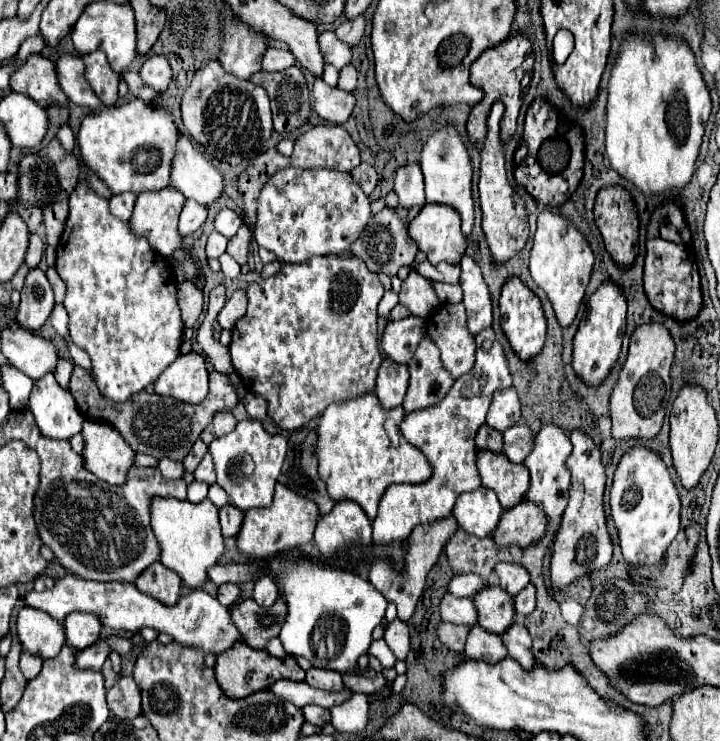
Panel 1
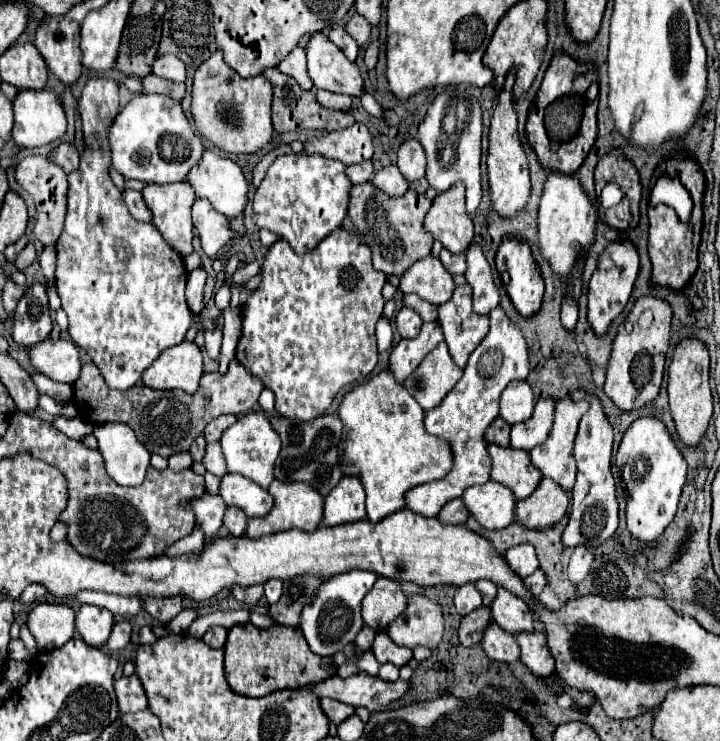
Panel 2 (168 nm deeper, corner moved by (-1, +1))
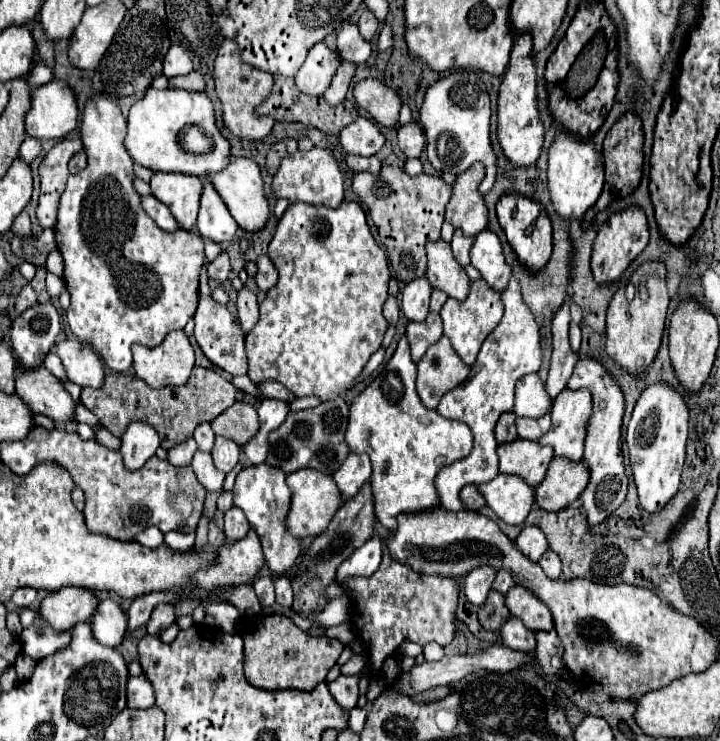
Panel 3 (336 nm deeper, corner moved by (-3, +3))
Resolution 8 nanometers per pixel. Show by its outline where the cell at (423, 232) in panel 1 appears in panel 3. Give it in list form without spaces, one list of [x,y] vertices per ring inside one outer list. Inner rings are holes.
[[[475,163],[453,183],[453,195],[445,209],[445,221],[461,229],[465,237],[475,237],[487,227],[487,207],[477,191],[483,179],[483,165]]]

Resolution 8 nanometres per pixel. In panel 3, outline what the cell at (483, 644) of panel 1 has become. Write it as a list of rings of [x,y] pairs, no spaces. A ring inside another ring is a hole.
[[[515,617],[507,619],[507,623],[501,627],[501,641],[505,647],[509,647],[513,651],[533,653],[533,649],[535,649],[535,633],[525,629],[523,623]]]

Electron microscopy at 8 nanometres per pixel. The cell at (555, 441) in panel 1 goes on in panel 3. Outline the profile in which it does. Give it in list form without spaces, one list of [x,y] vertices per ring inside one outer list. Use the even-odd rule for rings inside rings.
[[[565,389],[553,403],[551,429],[539,439],[541,445],[551,445],[555,457],[567,457],[571,463],[583,459],[585,423],[591,415],[591,393],[587,389]]]

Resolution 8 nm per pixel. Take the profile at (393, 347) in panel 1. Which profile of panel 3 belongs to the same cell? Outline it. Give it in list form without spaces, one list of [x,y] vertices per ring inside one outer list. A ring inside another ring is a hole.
[[[425,277],[407,283],[405,289],[401,291],[403,315],[415,323],[423,321],[429,313],[429,297],[431,297],[431,285]]]

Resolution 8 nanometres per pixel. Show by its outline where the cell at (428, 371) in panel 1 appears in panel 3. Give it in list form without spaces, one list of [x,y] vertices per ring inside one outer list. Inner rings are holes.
[[[441,337],[427,349],[423,359],[417,363],[417,393],[425,407],[435,409],[441,397],[453,387],[461,385],[471,373],[457,353],[453,353],[451,341]]]

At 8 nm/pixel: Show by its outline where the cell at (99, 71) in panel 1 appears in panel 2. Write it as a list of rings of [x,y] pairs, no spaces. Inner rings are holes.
[[[105,77],[89,79],[79,97],[79,119],[85,149],[81,155],[79,173],[69,173],[67,215],[65,227],[57,241],[57,273],[55,287],[61,297],[61,307],[69,315],[69,335],[83,351],[93,357],[105,383],[113,389],[133,387],[143,371],[159,357],[161,351],[185,339],[191,325],[191,311],[185,301],[187,271],[183,257],[165,243],[153,223],[141,223],[127,211],[121,191],[109,177],[111,147],[107,131],[119,113],[117,83]]]

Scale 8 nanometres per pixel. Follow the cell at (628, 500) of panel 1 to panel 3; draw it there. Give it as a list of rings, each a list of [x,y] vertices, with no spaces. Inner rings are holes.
[[[663,383],[643,389],[627,425],[627,445],[639,507],[649,515],[659,513],[679,491],[681,471],[687,455],[687,423],[689,409],[679,393]]]

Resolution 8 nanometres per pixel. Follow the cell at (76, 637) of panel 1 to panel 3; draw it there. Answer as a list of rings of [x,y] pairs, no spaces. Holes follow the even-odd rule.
[[[105,599],[99,601],[89,625],[93,629],[93,637],[99,643],[107,647],[117,647],[123,641],[123,635],[127,631],[127,617],[115,601]]]

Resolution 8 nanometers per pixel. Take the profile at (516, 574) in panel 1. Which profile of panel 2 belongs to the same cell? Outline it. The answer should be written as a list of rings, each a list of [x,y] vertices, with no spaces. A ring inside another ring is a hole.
[[[521,543],[511,547],[505,553],[505,559],[513,567],[513,571],[517,571],[517,575],[523,575],[523,577],[529,577],[539,567],[539,559],[531,543]]]

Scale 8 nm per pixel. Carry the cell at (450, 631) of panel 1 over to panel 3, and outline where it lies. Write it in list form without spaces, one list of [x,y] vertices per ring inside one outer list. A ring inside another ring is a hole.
[[[491,591],[487,595],[487,601],[479,609],[479,623],[487,631],[499,631],[507,619],[509,619],[509,611],[505,607],[503,595]]]

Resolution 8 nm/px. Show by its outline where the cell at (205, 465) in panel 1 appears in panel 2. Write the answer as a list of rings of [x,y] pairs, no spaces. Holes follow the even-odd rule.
[[[209,443],[207,445],[207,453],[205,453],[205,459],[203,459],[203,465],[205,465],[205,469],[209,473],[213,473],[217,477],[223,477],[227,473],[225,457],[223,457],[223,451],[221,451],[219,443]]]

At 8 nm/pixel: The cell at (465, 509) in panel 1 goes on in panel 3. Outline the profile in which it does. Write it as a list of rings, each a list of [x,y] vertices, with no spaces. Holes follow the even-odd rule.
[[[499,473],[489,483],[477,485],[477,491],[485,497],[487,507],[509,525],[521,525],[535,503],[533,487],[515,475]]]

